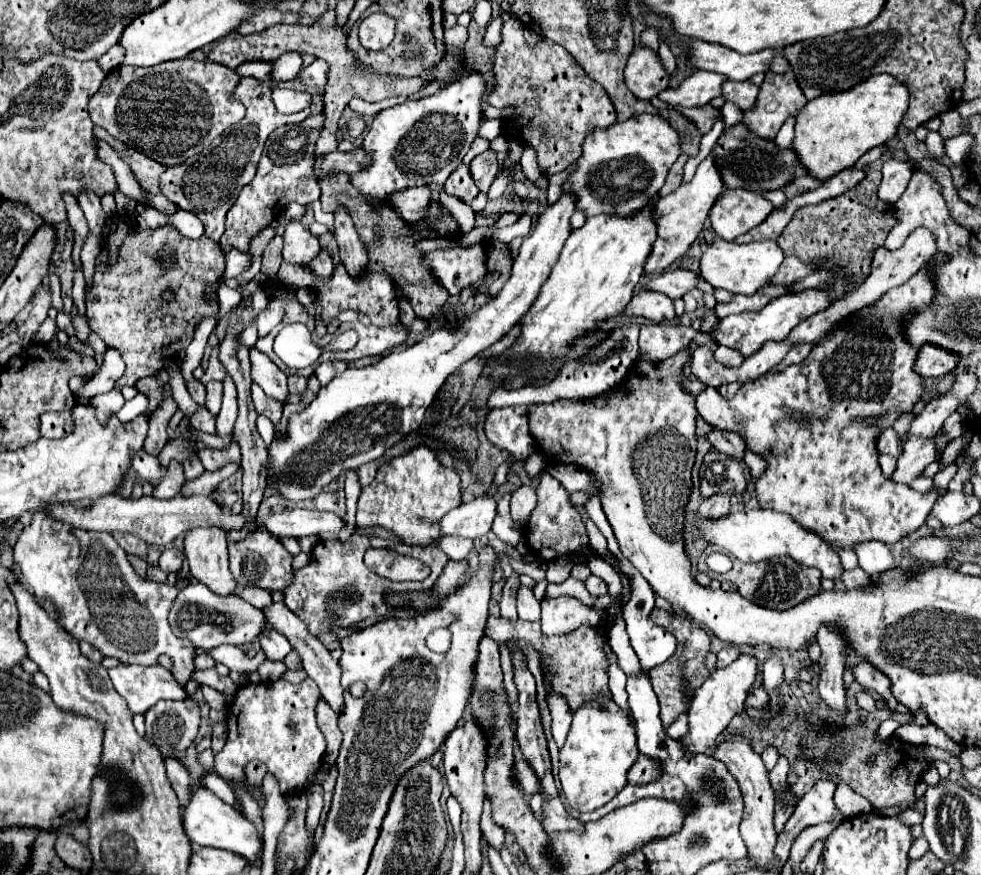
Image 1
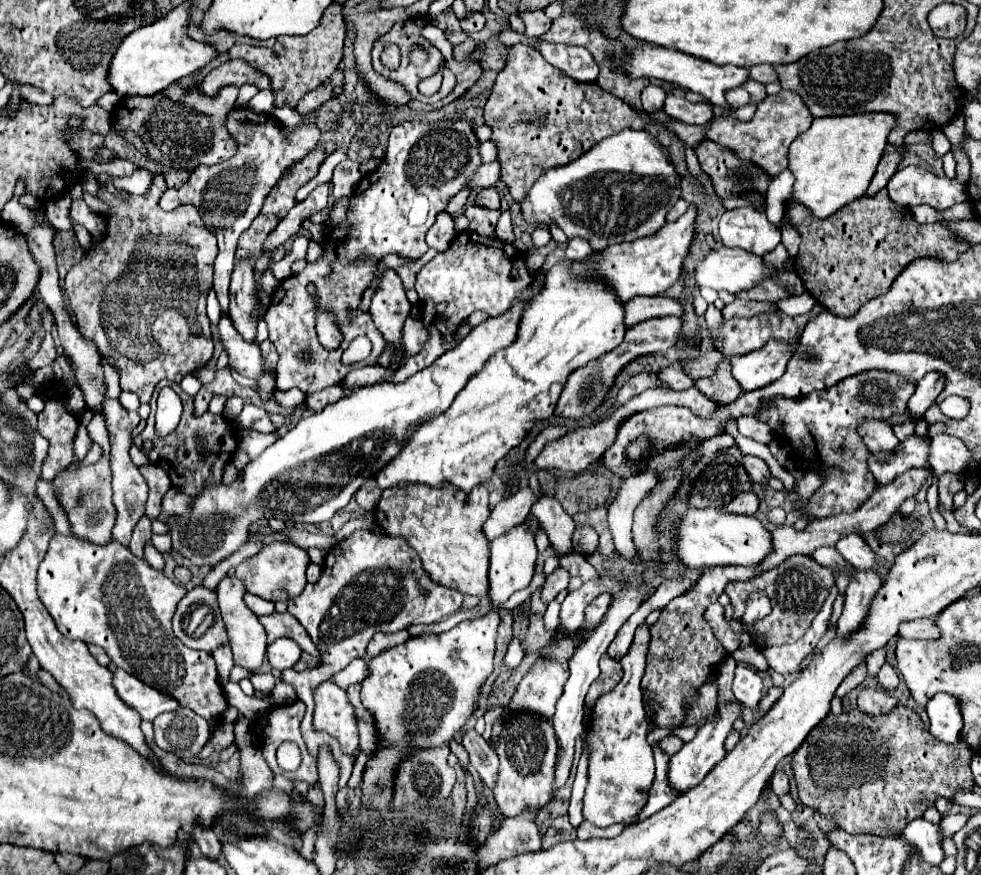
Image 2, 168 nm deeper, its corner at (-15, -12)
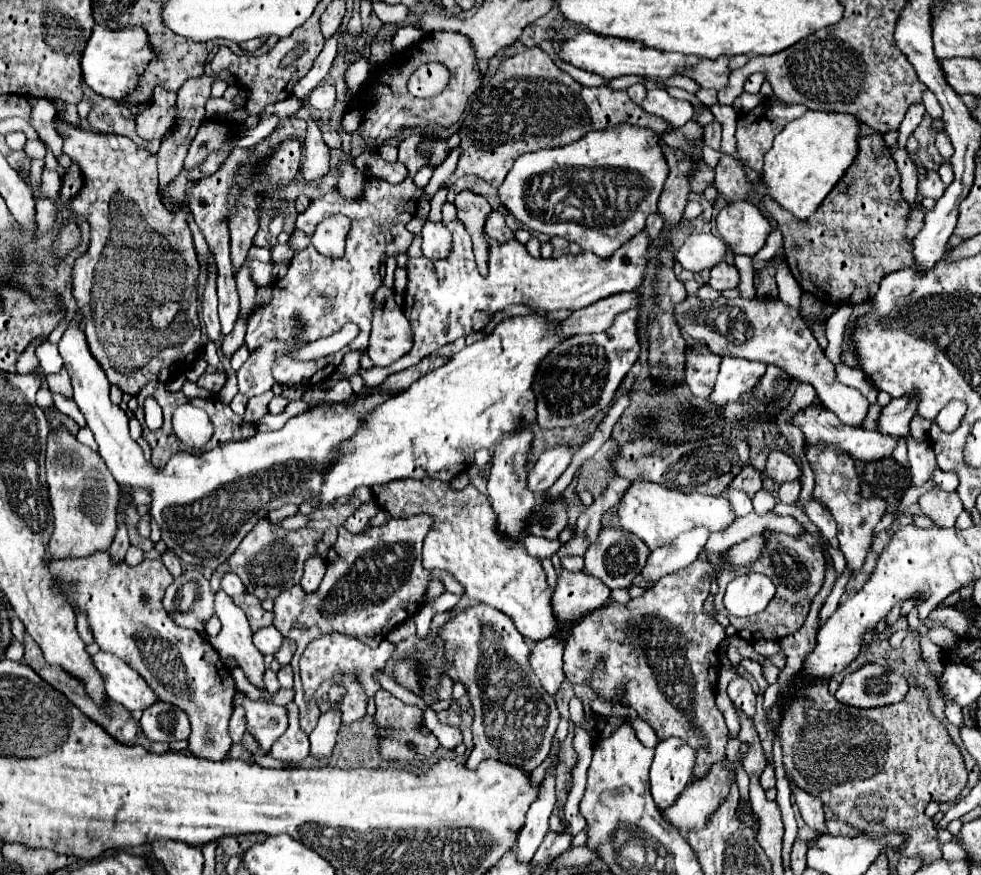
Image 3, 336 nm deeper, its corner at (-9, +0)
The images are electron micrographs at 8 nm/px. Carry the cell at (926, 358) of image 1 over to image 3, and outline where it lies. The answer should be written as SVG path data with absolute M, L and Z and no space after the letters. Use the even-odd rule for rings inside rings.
M914 396L892 398L892 402L882 408L882 416L878 422L880 432L892 436L908 436L910 422L918 414L916 410L918 410L918 400L914 400Z

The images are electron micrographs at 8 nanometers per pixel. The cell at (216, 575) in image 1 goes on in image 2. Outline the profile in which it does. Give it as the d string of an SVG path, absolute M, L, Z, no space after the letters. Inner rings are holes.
M226 576L216 588L220 614L222 614L226 632L228 632L228 640L230 640L230 648L232 648L232 654L234 654L234 662L240 664L242 668L246 668L250 674L254 674L254 672L258 672L262 668L262 662L264 662L266 636L264 636L264 628L258 622L256 614L244 604L244 600L242 600L244 592L246 592L244 584L240 584L240 580L236 576L232 576L232 578Z

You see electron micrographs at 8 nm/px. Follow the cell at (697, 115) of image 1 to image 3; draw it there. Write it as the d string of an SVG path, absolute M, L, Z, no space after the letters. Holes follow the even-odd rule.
M536 46L528 48L522 54L506 58L470 104L466 118L460 124L462 154L452 180L464 174L476 174L494 188L500 188L518 156L540 148L566 146L592 130L604 130L624 122L652 128L656 134L670 130L666 120L642 112L626 92L610 90L606 86L582 86L568 72L560 70L548 52Z

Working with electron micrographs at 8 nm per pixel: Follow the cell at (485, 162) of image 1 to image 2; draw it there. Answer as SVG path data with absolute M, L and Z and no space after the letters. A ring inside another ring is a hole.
M484 188L476 194L474 204L488 208L488 210L498 210L500 208L500 194L498 194L496 188Z

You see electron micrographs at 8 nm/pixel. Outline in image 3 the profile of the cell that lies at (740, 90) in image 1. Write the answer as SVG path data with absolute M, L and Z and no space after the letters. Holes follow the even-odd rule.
M720 56L716 60L704 60L694 70L690 70L686 76L694 78L702 88L714 88L722 90L728 84L730 76L730 56Z

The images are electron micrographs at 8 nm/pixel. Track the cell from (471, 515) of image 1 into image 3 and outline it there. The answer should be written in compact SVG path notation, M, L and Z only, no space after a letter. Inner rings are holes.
M564 446L544 452L538 458L538 462L528 470L528 488L530 488L530 492L534 492L538 496L544 490L548 490L560 478L560 474L568 468L570 456L572 456L570 450L564 448Z

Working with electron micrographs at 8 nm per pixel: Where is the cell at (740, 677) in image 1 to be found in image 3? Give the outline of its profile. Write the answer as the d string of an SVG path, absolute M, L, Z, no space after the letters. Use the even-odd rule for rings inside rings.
M682 738L662 740L656 746L654 762L650 768L650 790L654 792L654 802L658 810L674 804L678 794L690 782L690 772L694 768L696 752Z

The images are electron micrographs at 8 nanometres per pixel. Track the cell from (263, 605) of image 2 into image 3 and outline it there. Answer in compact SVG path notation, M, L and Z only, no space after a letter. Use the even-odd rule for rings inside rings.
M228 572L224 578L222 578L222 590L228 594L228 596L238 596L238 594L246 594L246 586L242 584L242 580Z

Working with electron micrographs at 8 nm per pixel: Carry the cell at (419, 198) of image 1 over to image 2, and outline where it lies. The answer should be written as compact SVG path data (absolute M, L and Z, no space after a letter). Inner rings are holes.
M442 212L434 226L426 234L426 244L438 252L446 252L450 248L450 242L454 240L456 230L454 230L454 220L446 212Z

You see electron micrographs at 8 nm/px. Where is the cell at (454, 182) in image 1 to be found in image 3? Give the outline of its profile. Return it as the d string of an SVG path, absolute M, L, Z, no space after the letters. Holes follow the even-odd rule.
M492 210L490 216L486 218L486 234L496 238L498 242L506 242L506 240L512 240L514 234L510 228L506 228L504 224L504 216L498 212L498 210Z

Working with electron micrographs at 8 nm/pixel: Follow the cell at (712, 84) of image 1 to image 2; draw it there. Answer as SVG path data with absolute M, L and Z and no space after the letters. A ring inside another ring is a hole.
M668 96L664 100L664 106L662 110L678 120L678 122L684 122L684 124L706 124L708 120L714 118L714 112L712 112L712 106L708 104L692 104L688 102L686 98L680 98L680 96Z

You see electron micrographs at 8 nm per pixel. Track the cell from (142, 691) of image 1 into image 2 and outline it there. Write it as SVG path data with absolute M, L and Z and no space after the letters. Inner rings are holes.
M122 668L114 670L112 684L114 684L120 700L124 704L128 704L130 708L134 708L142 720L152 722L158 714L172 712L178 708L176 700L172 700L170 696L164 696L162 692L146 686L144 682L140 682L132 674L124 672Z

